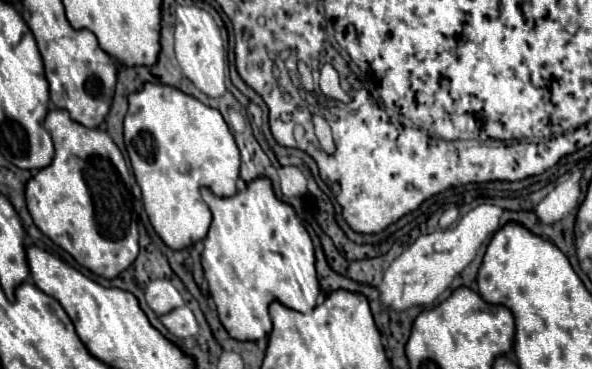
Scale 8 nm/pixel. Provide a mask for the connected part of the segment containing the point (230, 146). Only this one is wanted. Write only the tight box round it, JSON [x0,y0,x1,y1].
[124,82,240,250]

